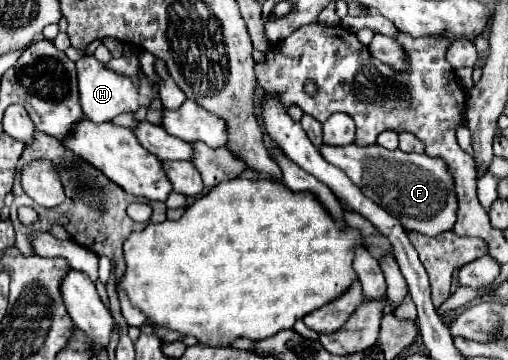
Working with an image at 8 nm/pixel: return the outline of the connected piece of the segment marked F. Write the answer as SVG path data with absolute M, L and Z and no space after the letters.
M378 144L374 146L320 146L320 154L334 166L342 168L364 196L370 196L376 204L386 208L394 218L400 218L402 226L412 232L422 232L426 236L438 236L452 230L458 210L458 200L454 192L454 180L440 158L426 154L406 154L402 150L386 150Z

